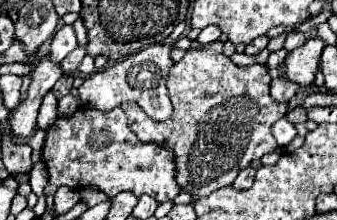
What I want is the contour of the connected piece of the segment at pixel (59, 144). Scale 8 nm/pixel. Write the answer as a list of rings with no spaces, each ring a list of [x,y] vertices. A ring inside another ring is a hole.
[[[81,107],[71,117],[57,117],[55,125],[45,129],[43,161],[49,171],[45,195],[55,195],[61,185],[97,185],[107,197],[115,197],[121,191],[133,191],[137,197],[147,193],[159,203],[171,201],[181,193],[179,183],[175,181],[171,149],[139,141],[129,129],[127,115],[121,107],[111,111]]]

